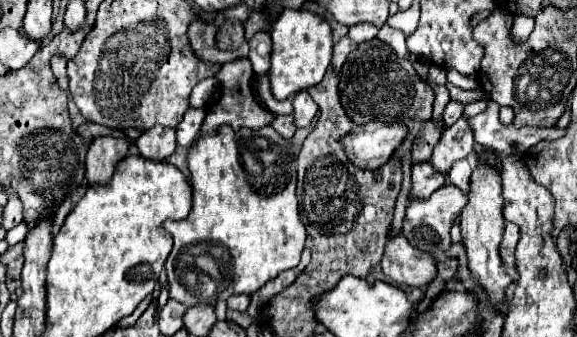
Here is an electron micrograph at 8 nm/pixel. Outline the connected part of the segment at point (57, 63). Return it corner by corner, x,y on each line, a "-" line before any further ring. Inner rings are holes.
53,55
53,59
51,59
51,69
53,69
53,73
55,73
59,85
63,85
63,81
67,81
65,65
67,65
67,59
65,59
63,55

